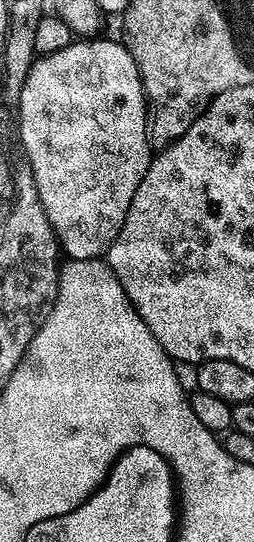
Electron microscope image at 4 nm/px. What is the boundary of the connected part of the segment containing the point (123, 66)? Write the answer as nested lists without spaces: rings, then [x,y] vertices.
[[[83,37],[78,41],[71,42],[65,49],[61,49],[57,53],[38,56],[29,71],[29,77],[26,78],[19,98],[21,139],[23,149],[27,153],[25,159],[26,162],[30,163],[31,172],[37,181],[37,191],[41,197],[45,215],[49,217],[49,223],[53,225],[55,235],[59,239],[62,254],[67,259],[97,259],[106,252],[117,237],[117,233],[121,233],[121,225],[125,225],[129,205],[133,205],[133,193],[137,193],[137,185],[141,185],[141,177],[145,177],[153,158],[153,148],[148,135],[148,98],[147,94],[143,92],[143,82],[139,76],[137,65],[133,61],[130,51],[122,42],[114,43],[111,39],[99,38]]]

